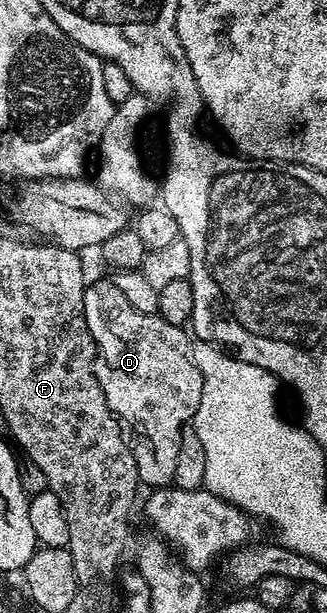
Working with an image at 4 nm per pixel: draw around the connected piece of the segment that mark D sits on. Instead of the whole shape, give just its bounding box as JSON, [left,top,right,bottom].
[83,278,205,489]

